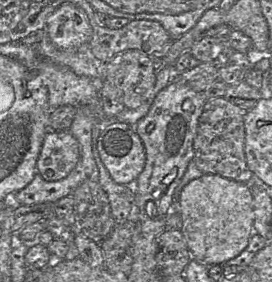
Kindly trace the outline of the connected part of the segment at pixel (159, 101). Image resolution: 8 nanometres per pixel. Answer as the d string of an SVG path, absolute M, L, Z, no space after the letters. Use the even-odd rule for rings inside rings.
M172 80L156 95L148 113L134 126L135 132L143 142L146 154L144 169L134 183L134 189L136 196L152 194L156 199L156 207L152 201L147 202L151 214L152 211L156 211L159 216L165 216L166 219L167 214L172 211L175 188L194 158L193 143L205 102L203 92L197 92L181 82ZM173 169L176 169L177 175L162 193L158 186Z

